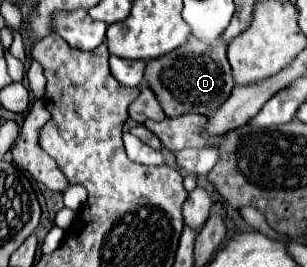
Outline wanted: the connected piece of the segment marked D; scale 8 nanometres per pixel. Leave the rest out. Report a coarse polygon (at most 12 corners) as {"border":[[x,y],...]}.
{"border":[[195,37],[149,61],[167,117],[211,115],[235,85],[225,45]]}

